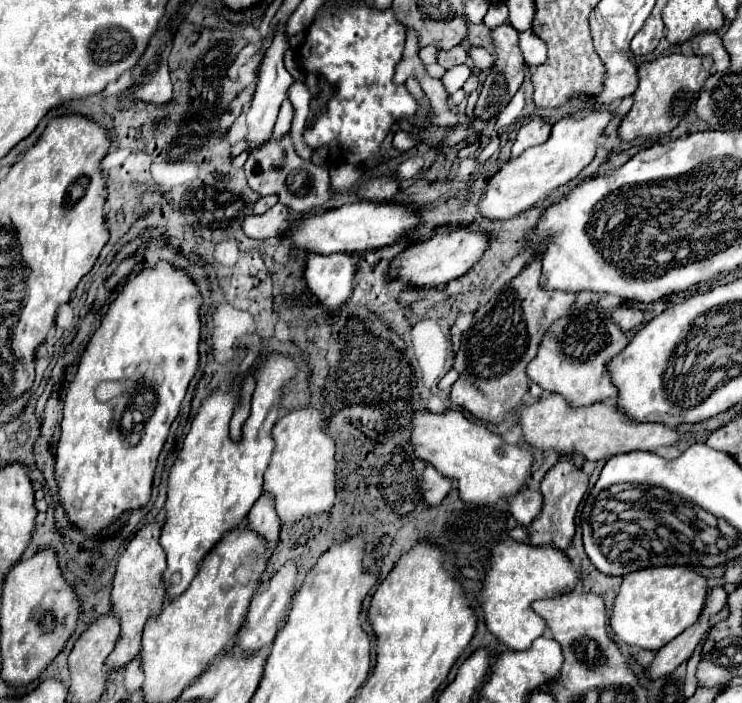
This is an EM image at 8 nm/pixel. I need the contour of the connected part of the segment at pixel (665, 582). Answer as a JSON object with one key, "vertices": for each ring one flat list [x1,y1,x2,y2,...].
{"vertices":[[686,566,644,568,626,574,612,606,610,628,622,642,656,652,698,620,706,588,706,578]]}

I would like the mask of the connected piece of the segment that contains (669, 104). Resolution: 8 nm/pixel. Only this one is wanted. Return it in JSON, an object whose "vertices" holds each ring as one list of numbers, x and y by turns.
{"vertices":[[670,54,652,62,644,62,638,68,638,90,634,92,632,110,624,116,618,128,620,142,632,142,642,136,660,136,674,130,678,122,694,110,698,92,710,76,710,68,710,58,684,54]]}

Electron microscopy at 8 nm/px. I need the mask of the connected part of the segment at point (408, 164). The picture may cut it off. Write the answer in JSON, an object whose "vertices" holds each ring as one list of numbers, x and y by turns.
{"vertices":[[412,158,412,160,402,162,398,166,398,178,412,178,412,176,416,176,422,170,422,164,424,164,424,160,420,160,420,158]]}

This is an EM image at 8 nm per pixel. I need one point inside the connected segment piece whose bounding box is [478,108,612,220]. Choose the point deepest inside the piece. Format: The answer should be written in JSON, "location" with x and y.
{"location":[540,171]}

